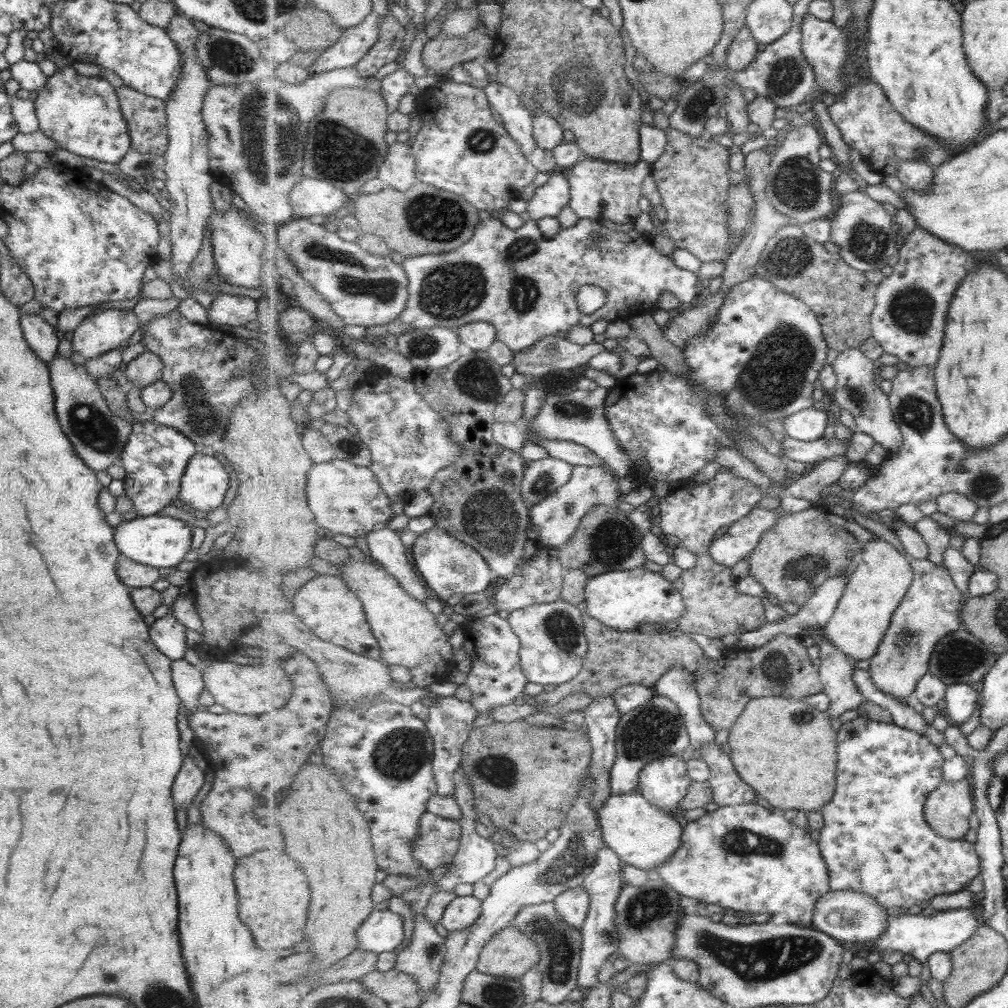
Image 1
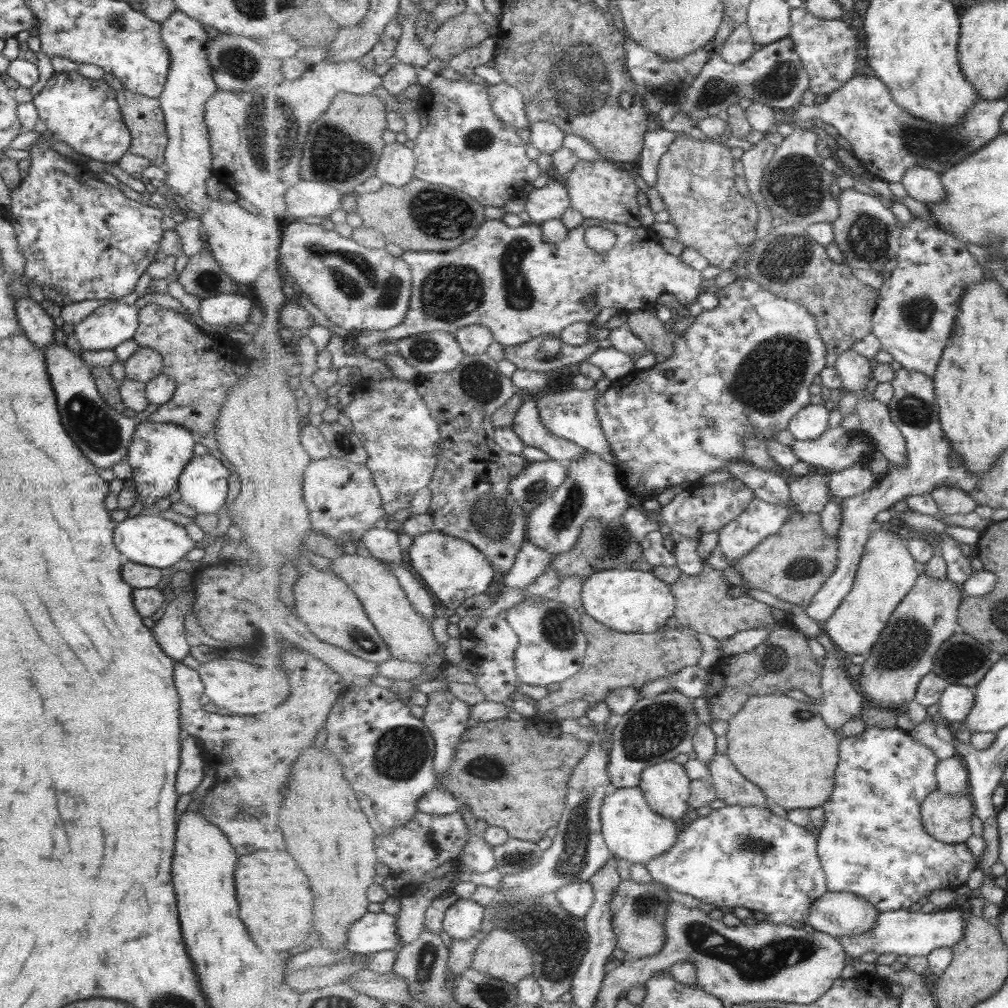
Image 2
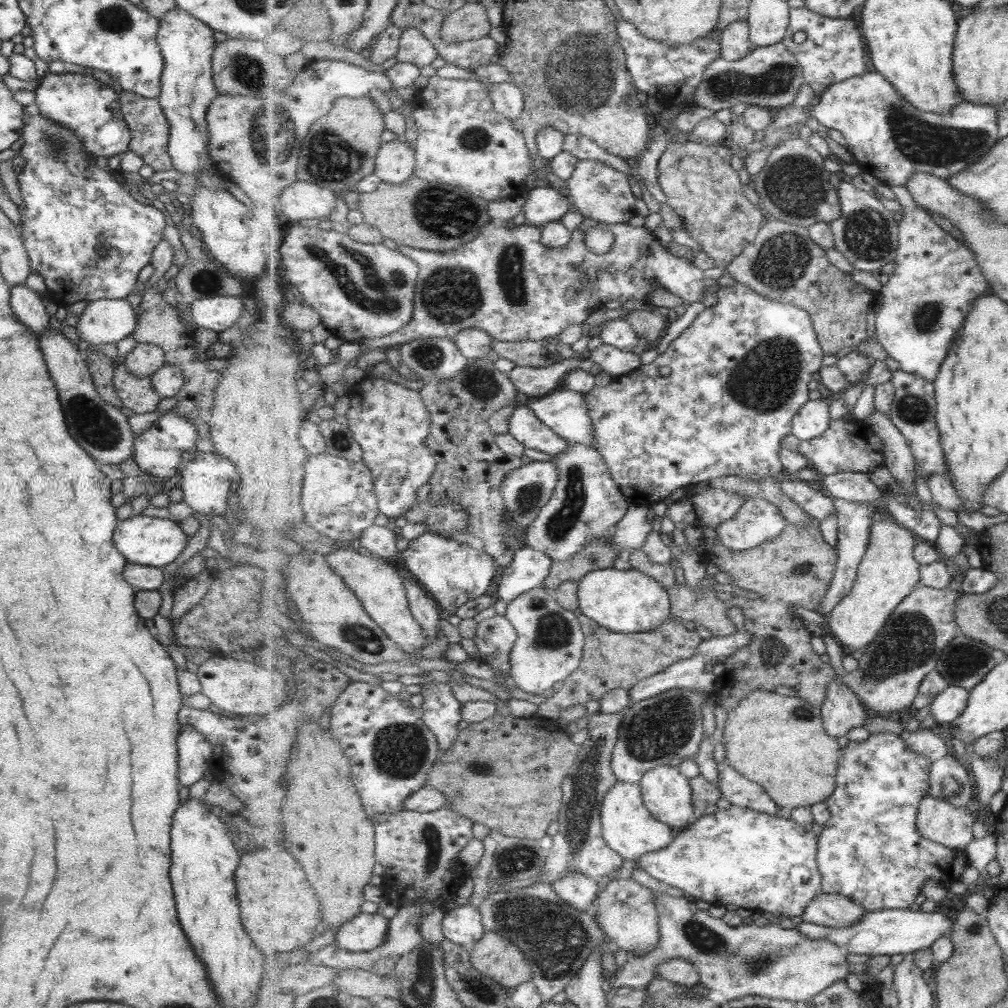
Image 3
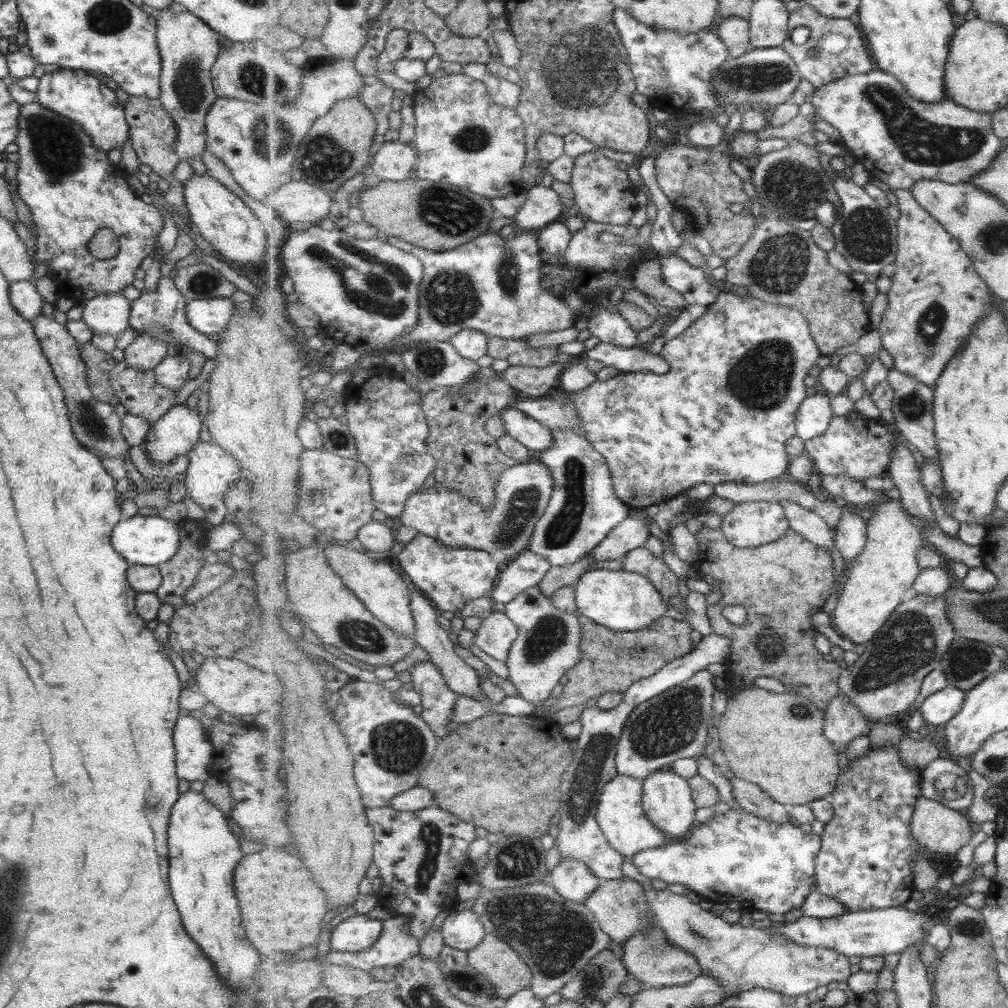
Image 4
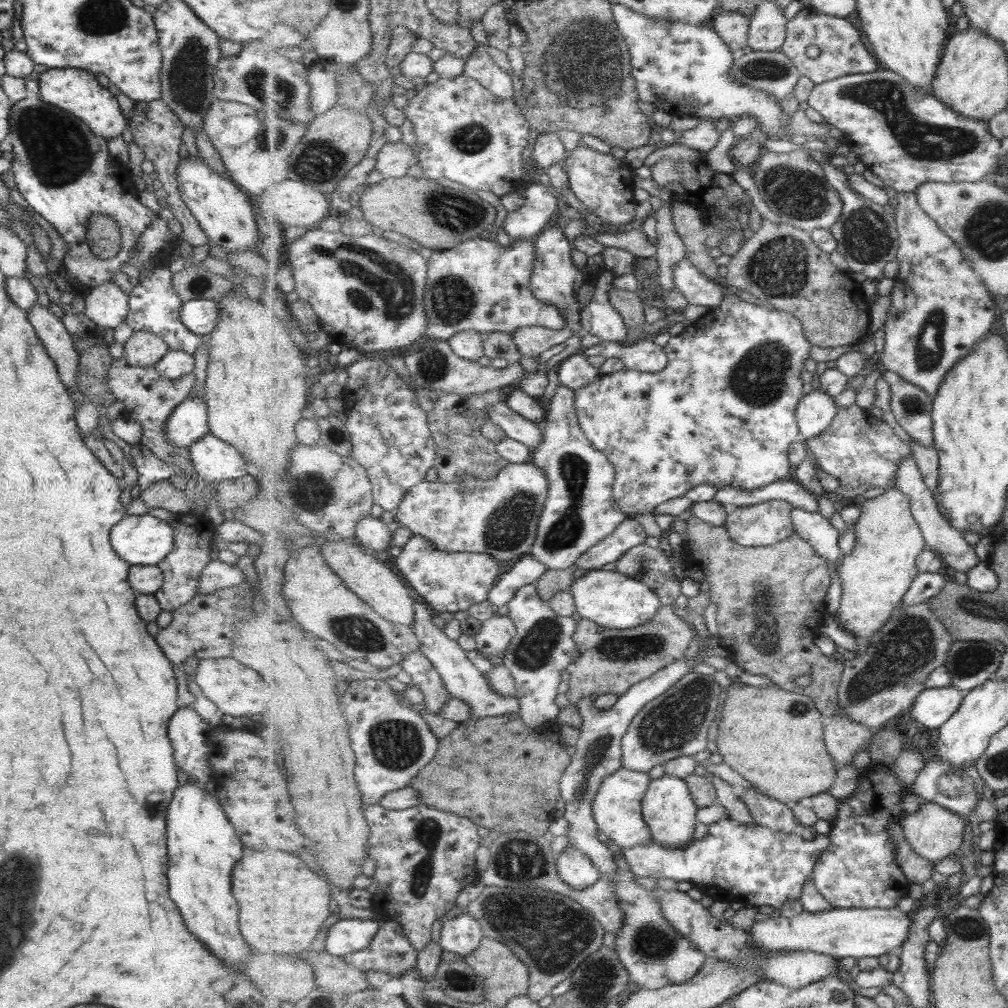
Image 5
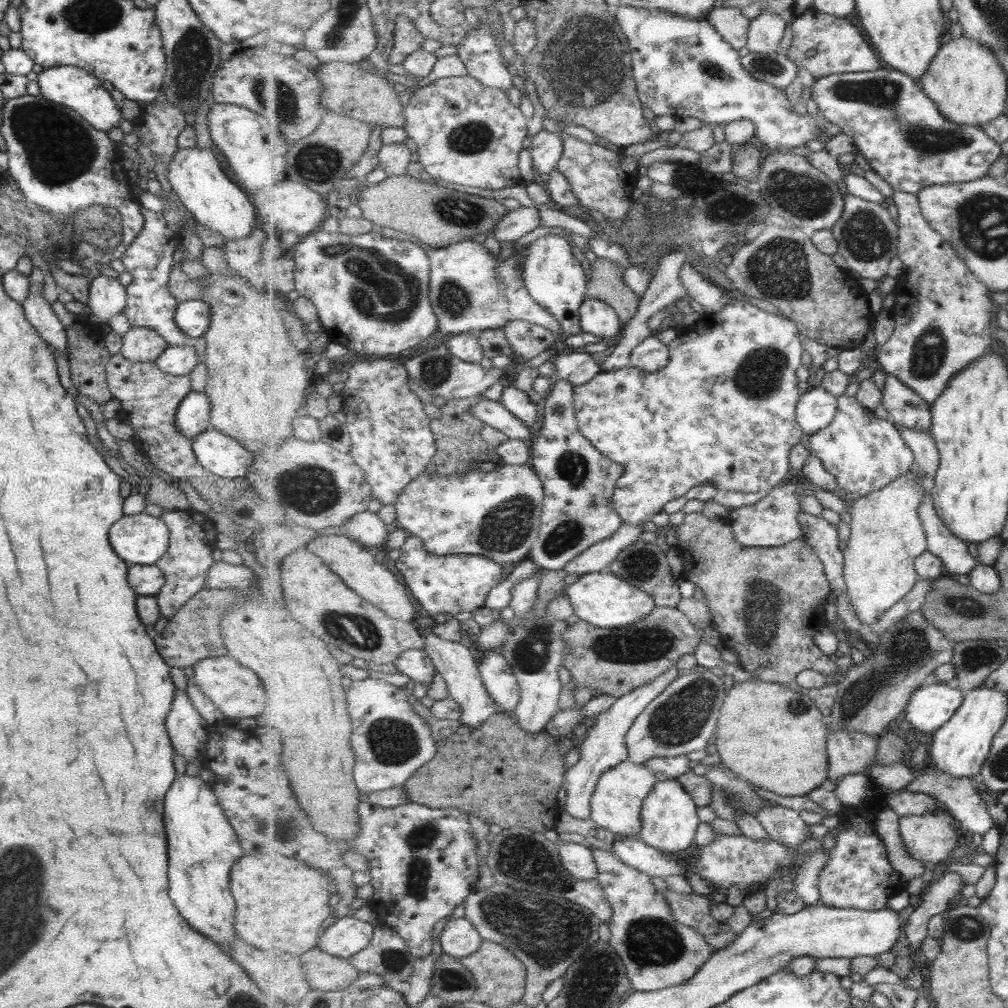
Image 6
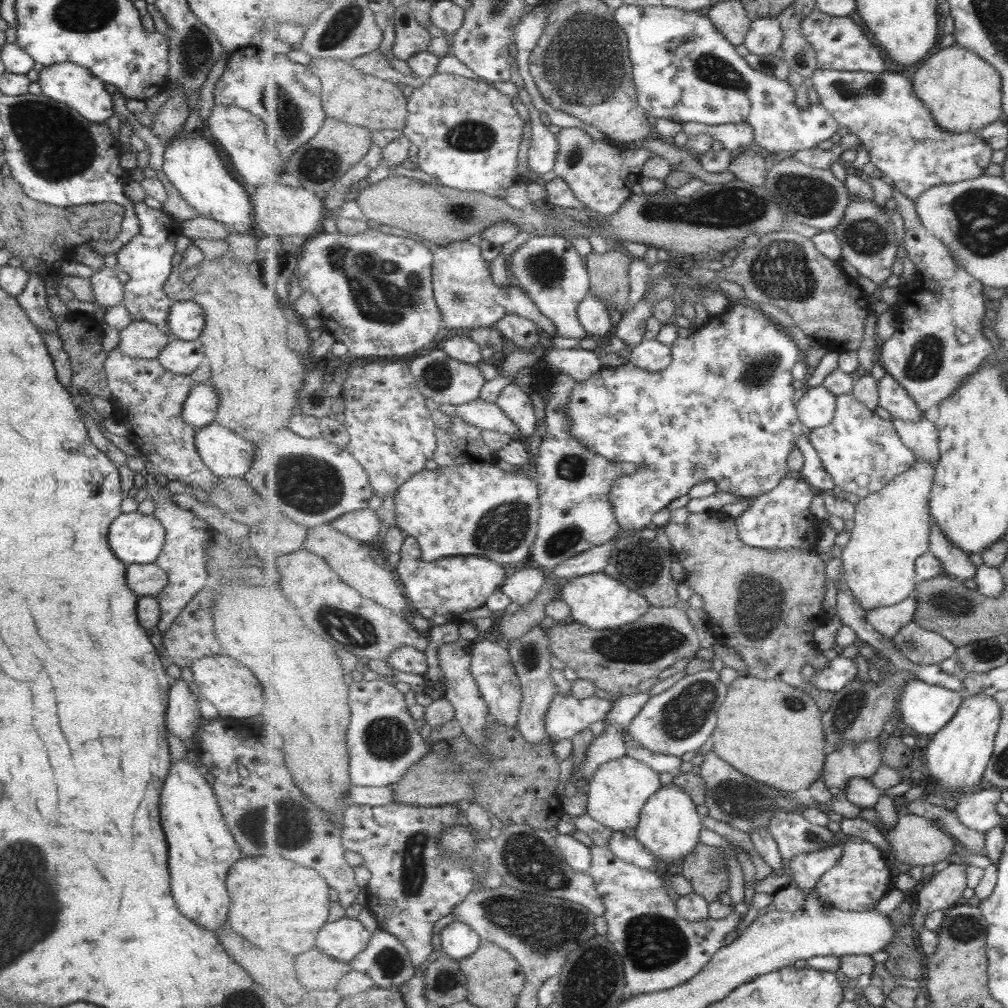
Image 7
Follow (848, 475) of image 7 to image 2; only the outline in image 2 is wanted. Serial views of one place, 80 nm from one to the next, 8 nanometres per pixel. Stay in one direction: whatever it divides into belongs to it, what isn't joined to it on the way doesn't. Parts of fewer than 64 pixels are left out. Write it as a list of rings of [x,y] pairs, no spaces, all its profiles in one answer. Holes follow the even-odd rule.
[[[843,425],[827,429],[815,440],[797,440],[791,447],[799,460],[827,473],[840,472],[865,463],[875,452],[871,438],[861,429],[847,430]]]

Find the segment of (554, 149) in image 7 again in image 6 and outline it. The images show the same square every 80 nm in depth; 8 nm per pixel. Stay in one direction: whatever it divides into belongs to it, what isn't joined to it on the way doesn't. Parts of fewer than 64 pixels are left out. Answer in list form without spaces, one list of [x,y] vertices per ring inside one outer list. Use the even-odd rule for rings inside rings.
[[[542,128],[531,139],[529,152],[536,174],[550,174],[556,169],[564,153],[564,142],[560,133],[552,128]]]

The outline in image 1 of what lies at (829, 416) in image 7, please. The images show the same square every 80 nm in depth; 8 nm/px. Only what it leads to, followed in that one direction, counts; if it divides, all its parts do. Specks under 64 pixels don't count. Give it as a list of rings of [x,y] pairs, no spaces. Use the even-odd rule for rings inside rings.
[[[811,407],[791,414],[784,420],[787,432],[791,437],[805,442],[823,438],[827,428],[827,414],[823,409]]]

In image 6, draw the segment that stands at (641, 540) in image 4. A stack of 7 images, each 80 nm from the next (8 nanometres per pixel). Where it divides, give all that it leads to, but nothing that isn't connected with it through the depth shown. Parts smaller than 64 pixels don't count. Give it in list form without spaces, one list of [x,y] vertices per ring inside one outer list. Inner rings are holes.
[[[622,522],[621,529],[615,532],[611,538],[596,542],[579,554],[564,568],[571,574],[585,575],[593,572],[608,570],[610,564],[617,560],[617,556],[625,550],[627,546],[635,544],[643,536],[643,526],[631,525]]]

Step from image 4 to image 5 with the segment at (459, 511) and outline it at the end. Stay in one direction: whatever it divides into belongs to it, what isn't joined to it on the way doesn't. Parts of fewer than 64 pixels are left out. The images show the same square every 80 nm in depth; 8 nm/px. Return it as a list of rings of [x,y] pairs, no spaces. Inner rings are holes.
[[[535,463],[509,464],[489,480],[429,482],[409,490],[394,514],[395,525],[409,528],[445,552],[491,554],[499,560],[518,560],[536,541],[539,522],[549,498],[549,478]]]

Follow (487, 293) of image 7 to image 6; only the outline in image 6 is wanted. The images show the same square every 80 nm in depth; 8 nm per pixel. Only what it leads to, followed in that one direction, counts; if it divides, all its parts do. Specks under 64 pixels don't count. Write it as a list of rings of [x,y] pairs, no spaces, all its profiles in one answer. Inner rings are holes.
[[[476,241],[458,242],[448,247],[423,245],[432,263],[430,299],[442,334],[449,336],[501,329],[512,320],[527,320],[553,332],[562,331],[557,318],[535,302],[525,286],[525,253],[514,248],[512,254],[501,261],[499,254],[495,254],[484,243]]]

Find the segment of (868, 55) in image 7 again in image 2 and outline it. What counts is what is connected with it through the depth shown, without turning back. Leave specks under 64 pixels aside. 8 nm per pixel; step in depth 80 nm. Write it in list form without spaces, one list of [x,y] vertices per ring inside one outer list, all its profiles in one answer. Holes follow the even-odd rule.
[[[802,6],[792,10],[792,30],[789,38],[795,43],[795,51],[798,51],[799,57],[803,61],[805,68],[810,76],[810,89],[821,99],[828,94],[839,90],[846,82],[852,80],[857,74],[857,54],[859,54],[859,40],[855,30],[843,22],[843,20],[829,20],[819,18],[811,14],[809,10]]]

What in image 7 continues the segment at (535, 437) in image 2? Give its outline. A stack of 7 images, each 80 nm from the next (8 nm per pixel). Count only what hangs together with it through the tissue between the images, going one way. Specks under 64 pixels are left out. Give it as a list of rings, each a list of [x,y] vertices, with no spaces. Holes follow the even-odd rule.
[[[477,399],[472,403],[462,405],[439,404],[437,410],[480,428],[481,430],[497,430],[511,435],[515,439],[523,439],[520,430],[504,410],[494,401],[486,402]]]

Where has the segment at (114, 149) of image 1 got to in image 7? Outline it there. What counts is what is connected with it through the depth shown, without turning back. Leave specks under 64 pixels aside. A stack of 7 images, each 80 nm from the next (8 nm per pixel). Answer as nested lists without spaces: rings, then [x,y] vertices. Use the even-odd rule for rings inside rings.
[[[60,62],[43,67],[37,75],[36,82],[40,93],[55,102],[62,102],[68,109],[75,110],[87,122],[103,124],[113,114],[111,95],[105,91],[105,86],[86,68],[70,63]]]

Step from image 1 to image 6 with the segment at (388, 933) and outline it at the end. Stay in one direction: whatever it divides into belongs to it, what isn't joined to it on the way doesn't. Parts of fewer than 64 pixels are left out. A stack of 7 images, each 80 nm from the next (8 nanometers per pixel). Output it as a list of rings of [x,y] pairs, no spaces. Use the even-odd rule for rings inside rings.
[[[351,916],[337,918],[321,935],[317,946],[328,954],[349,959],[371,945],[375,927]]]

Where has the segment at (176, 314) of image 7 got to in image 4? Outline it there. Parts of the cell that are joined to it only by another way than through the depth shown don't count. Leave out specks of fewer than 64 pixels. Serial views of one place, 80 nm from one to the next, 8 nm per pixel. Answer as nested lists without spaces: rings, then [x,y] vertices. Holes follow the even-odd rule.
[[[206,298],[188,300],[184,313],[191,328],[201,334],[217,334],[225,328],[229,320],[235,298]]]

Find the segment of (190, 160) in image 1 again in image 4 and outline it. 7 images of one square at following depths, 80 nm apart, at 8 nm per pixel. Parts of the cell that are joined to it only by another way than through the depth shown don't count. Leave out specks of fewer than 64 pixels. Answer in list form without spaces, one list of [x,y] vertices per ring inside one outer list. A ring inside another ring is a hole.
[[[175,2],[157,12],[155,18],[155,39],[160,57],[158,99],[176,126],[174,151],[180,160],[187,162],[191,156],[201,156],[205,148],[205,114],[217,98],[211,82],[210,68],[219,55],[220,44],[218,35],[213,30]]]

